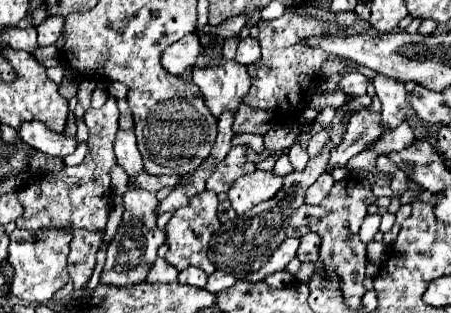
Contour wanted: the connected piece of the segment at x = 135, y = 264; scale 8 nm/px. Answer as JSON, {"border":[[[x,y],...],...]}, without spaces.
{"border":[[[135,189],[135,191],[125,193],[123,221],[117,227],[115,237],[107,247],[107,263],[101,273],[101,283],[129,287],[129,285],[137,285],[137,283],[145,281],[145,277],[157,257],[157,249],[165,243],[165,233],[157,227],[157,213],[155,213],[157,207],[159,207],[159,201],[157,201],[155,193],[151,193],[151,191]]]}

